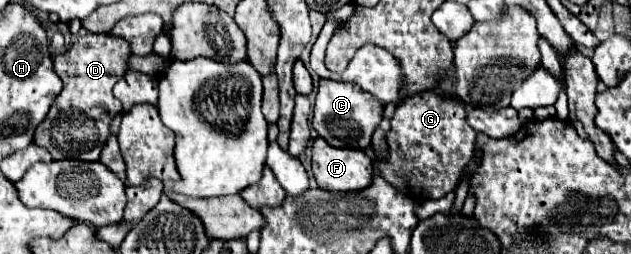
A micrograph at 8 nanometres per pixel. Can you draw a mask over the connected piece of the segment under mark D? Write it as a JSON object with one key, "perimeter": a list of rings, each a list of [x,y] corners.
{"perimeter":[[[86,34],[68,52],[54,56],[54,70],[64,82],[64,88],[50,106],[46,120],[36,128],[34,144],[46,148],[54,160],[98,160],[110,134],[110,122],[122,110],[112,88],[126,74],[130,54],[130,44],[118,36]]]}

